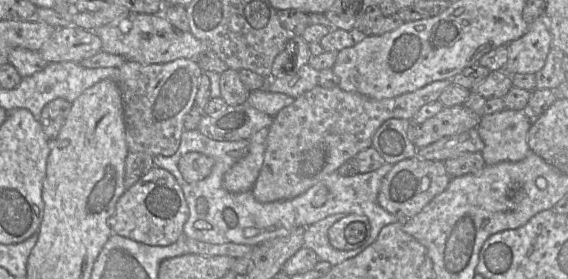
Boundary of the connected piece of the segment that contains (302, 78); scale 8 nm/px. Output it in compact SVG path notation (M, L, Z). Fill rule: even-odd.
M307 63L294 74L266 79L261 90L286 94L296 99L318 85L319 71Z

